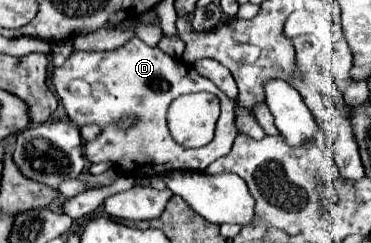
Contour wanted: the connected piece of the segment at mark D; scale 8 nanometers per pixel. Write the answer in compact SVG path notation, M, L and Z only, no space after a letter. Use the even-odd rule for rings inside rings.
M138 37L130 39L116 51L74 51L62 67L54 69L52 81L68 117L78 127L96 123L102 129L102 133L98 135L98 145L84 145L86 159L90 163L114 163L114 167L126 177L136 177L134 169L142 169L142 173L144 169L148 169L148 177L174 171L202 173L212 161L230 153L232 143L238 135L238 127L234 123L236 99L222 93L192 65L166 55L158 47L146 45ZM196 91L214 93L220 99L222 113L216 123L214 139L204 147L188 149L172 139L166 125L166 113L176 97ZM126 117L132 117L134 125L128 127L128 131L118 131L118 121Z

